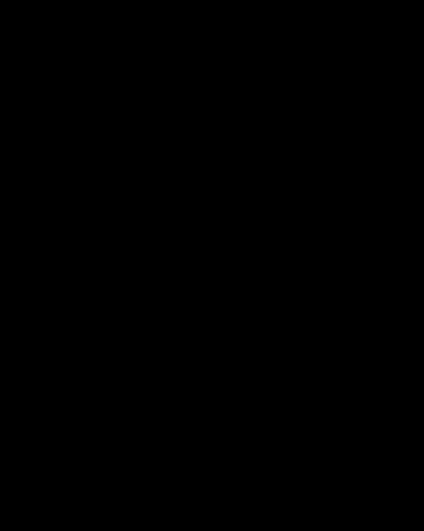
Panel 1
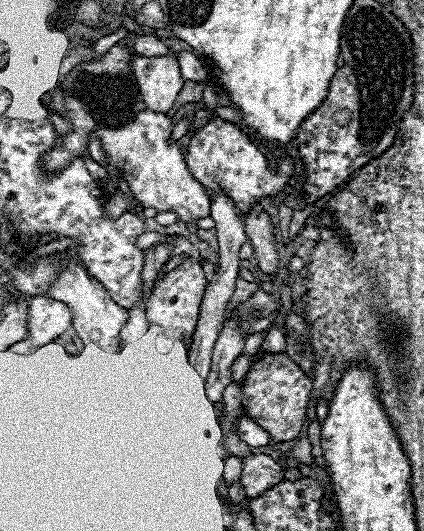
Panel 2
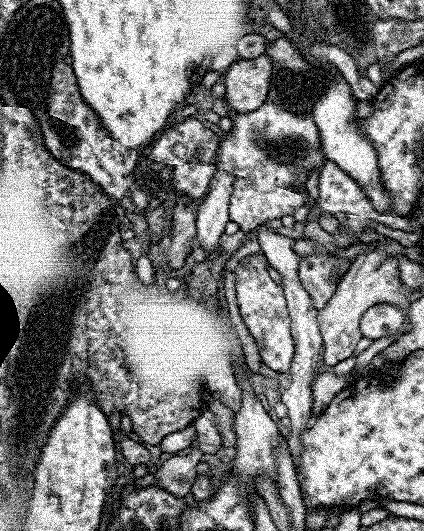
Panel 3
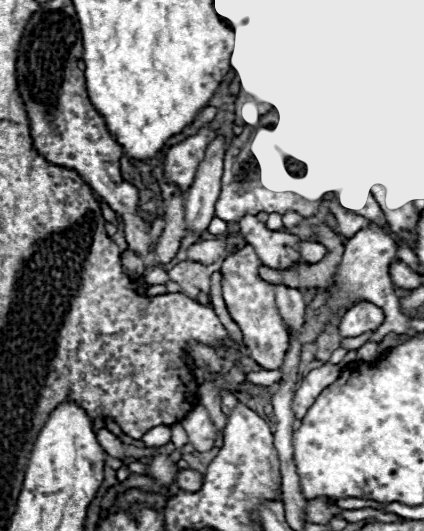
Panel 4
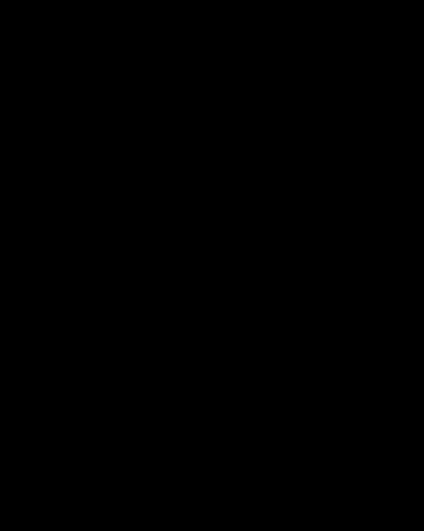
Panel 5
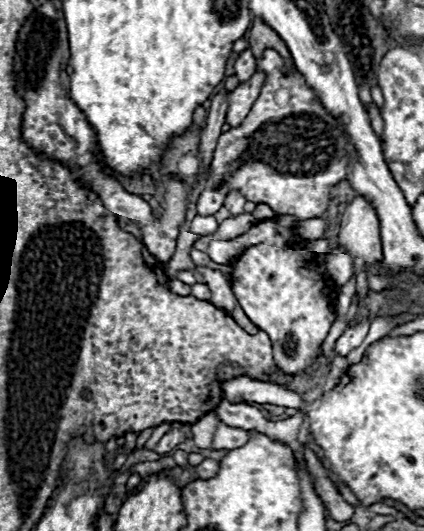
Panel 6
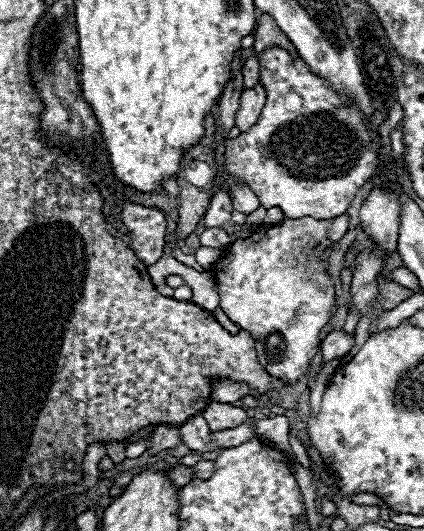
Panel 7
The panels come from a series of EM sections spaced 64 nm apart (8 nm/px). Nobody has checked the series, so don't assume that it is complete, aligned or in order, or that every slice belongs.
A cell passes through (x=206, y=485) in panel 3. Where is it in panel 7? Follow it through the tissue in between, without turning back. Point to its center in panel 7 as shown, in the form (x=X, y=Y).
(x=199, y=472)

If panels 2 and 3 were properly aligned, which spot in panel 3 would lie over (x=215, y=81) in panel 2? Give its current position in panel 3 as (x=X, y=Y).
(x=194, y=77)

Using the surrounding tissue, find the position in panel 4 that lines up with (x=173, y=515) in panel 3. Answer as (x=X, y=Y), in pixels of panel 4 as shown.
(x=159, y=511)

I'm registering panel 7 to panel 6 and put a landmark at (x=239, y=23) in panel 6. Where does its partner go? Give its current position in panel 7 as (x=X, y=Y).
(x=245, y=24)

